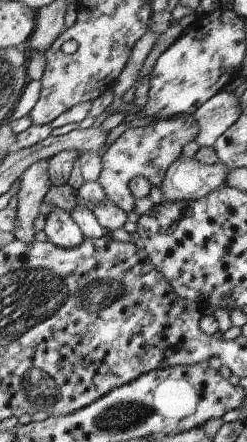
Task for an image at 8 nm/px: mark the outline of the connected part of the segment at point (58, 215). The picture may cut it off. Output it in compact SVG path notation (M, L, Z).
M61 208L51 210L51 214L47 216L47 224L44 230L49 240L57 244L59 248L75 248L85 239L81 228L71 218L71 212Z

